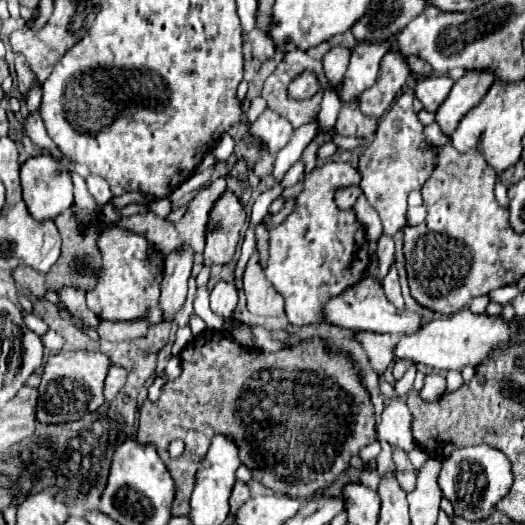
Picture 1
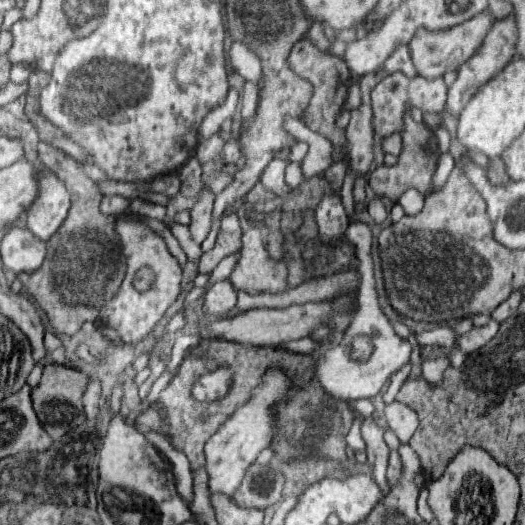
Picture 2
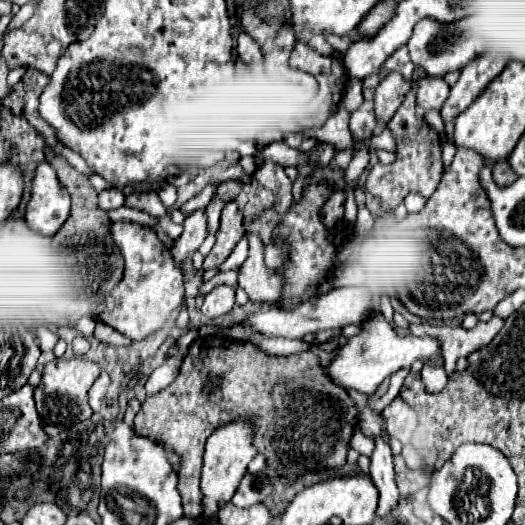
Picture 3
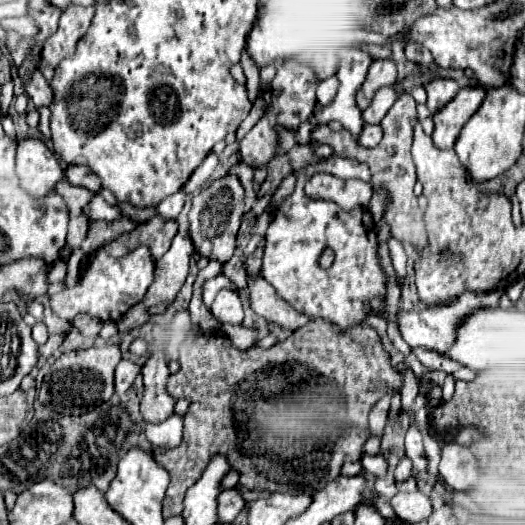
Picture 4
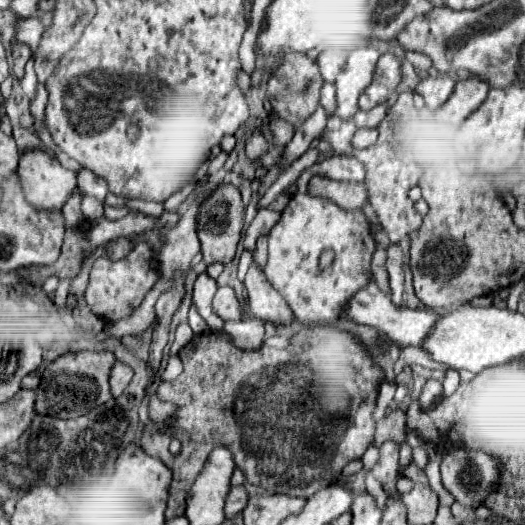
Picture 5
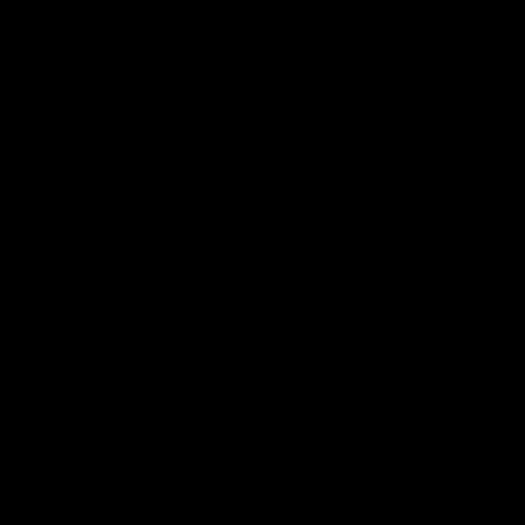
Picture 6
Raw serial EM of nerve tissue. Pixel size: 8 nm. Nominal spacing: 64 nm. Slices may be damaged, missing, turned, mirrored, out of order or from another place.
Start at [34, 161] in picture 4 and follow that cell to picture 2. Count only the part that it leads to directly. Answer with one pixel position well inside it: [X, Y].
[44, 218]

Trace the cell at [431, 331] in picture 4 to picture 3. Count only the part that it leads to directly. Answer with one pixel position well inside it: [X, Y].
[344, 306]

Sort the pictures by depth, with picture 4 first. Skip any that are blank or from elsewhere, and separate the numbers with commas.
4, 5, 1, 3, 2

